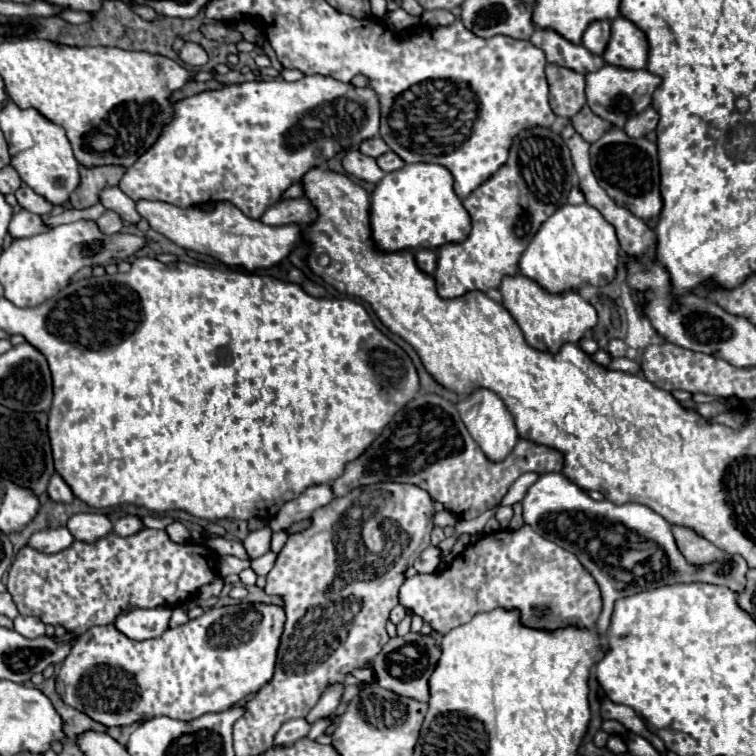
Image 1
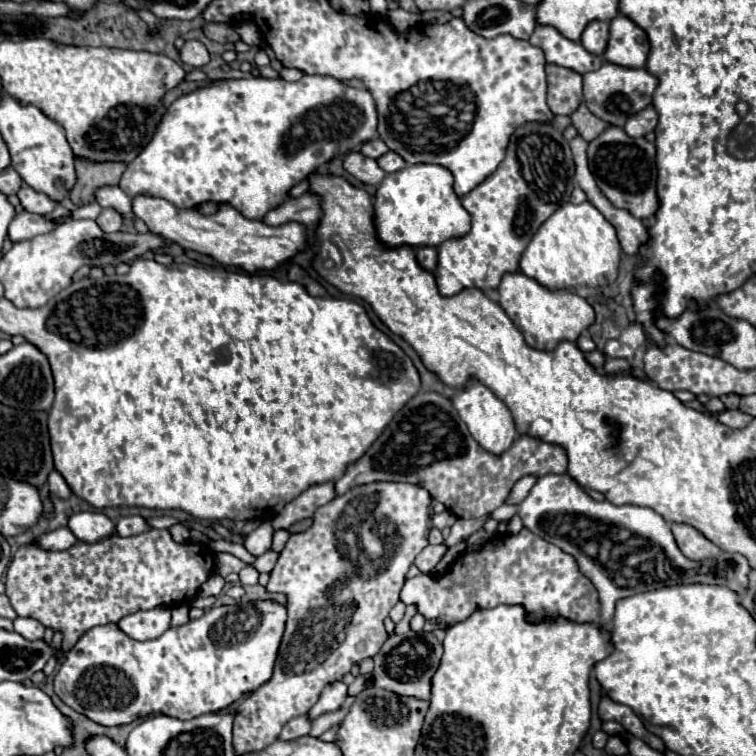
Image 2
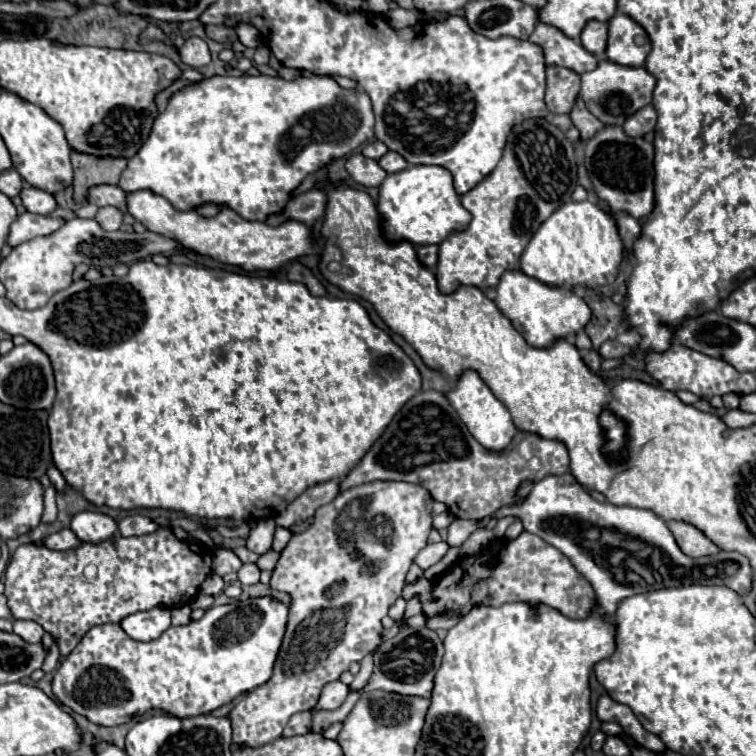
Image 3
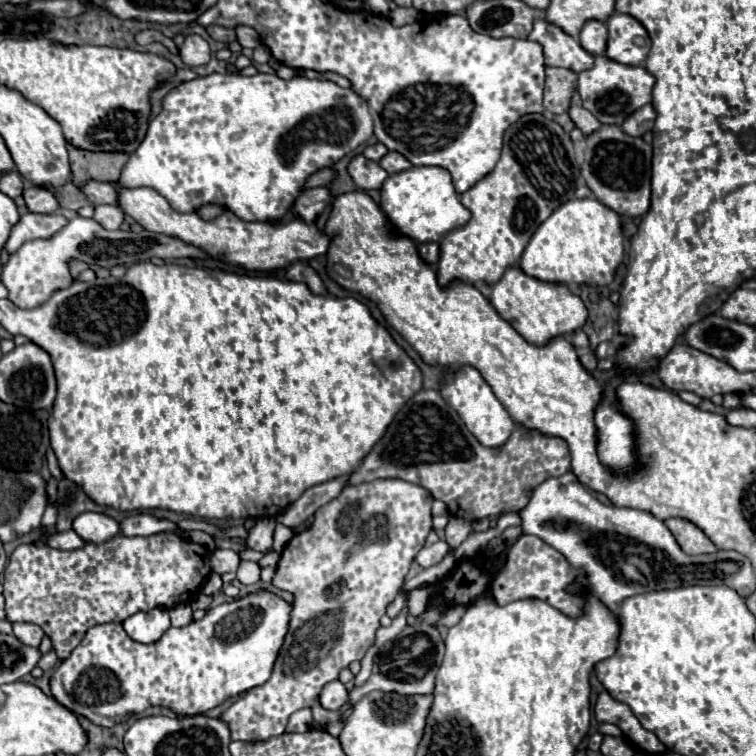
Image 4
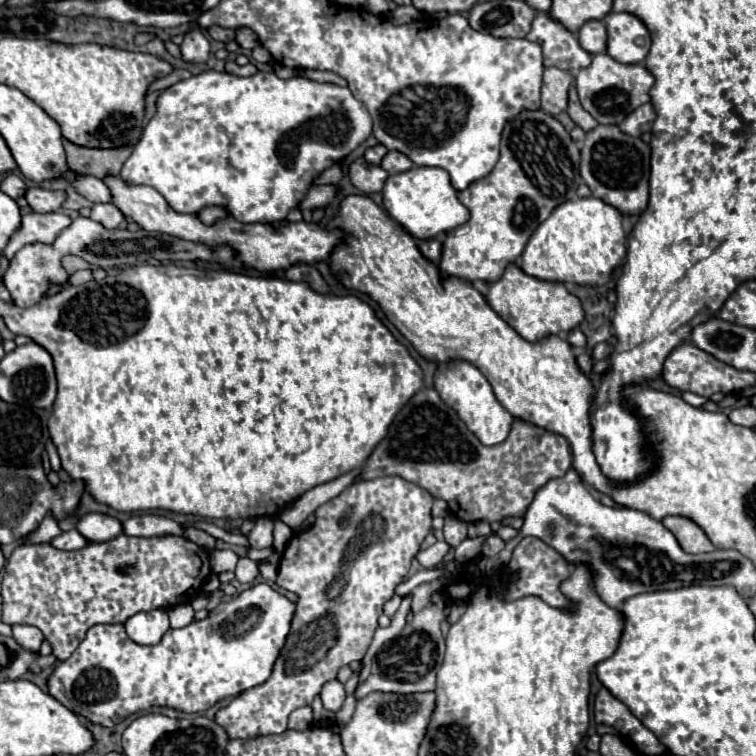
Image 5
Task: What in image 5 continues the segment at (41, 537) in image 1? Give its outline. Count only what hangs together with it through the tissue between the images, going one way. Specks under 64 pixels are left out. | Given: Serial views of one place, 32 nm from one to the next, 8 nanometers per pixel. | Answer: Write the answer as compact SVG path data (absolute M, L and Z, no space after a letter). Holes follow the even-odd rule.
M70 530L70 532L64 532L56 538L52 538L50 544L60 550L78 550L78 548L84 548L88 544L88 540L84 536L80 536L78 530Z

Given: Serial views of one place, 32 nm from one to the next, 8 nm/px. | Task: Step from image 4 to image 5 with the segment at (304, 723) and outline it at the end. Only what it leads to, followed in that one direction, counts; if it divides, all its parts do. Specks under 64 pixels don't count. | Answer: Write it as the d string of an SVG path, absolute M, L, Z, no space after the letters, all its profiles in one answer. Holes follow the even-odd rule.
M310 706L298 708L298 710L294 710L294 712L290 714L288 728L294 728L294 730L306 730L310 724L312 724L312 708L310 708Z

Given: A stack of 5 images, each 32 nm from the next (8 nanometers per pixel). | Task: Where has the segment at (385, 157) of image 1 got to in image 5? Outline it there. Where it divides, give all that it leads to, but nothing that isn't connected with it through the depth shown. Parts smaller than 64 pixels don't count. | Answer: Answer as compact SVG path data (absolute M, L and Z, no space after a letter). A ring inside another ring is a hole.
M388 152L380 164L388 174L398 174L398 172L406 172L408 168L412 168L412 160L408 160L408 156L404 156L402 152Z

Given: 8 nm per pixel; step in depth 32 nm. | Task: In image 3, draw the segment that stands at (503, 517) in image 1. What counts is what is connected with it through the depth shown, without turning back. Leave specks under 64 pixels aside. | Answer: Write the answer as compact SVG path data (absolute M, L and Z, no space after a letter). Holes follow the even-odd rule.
M570 472L546 476L534 484L522 504L501 508L491 517L498 520L506 516L518 516L526 532L540 536L568 556L574 568L592 584L596 600L608 616L614 616L620 600L660 588L722 584L740 596L752 590L754 570L746 556L738 552L718 552L716 556L690 558L678 548L668 524L654 512L598 502Z

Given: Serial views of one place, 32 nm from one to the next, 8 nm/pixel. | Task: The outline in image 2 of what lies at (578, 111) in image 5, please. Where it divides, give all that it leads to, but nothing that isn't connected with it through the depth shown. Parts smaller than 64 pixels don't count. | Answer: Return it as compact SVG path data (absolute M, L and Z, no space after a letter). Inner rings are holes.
M580 104L580 108L576 108L576 112L574 112L570 118L572 118L574 128L578 130L578 134L580 134L586 142L594 140L600 132L604 132L604 130L608 128L608 124L606 124L604 120L596 118L592 112L588 112L586 104Z

